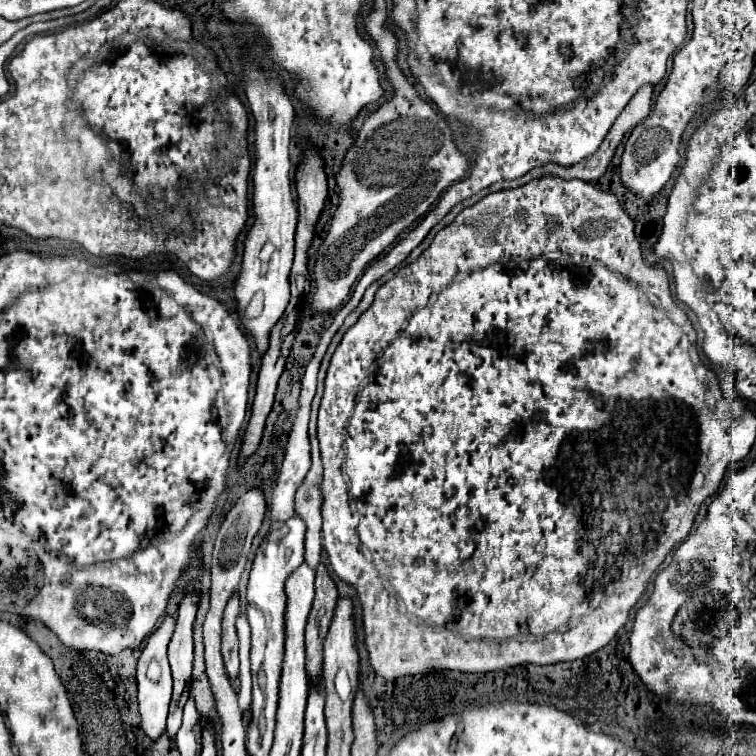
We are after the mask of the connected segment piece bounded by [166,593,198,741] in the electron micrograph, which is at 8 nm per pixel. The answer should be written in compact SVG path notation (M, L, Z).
M198 593L186 595L180 603L180 611L176 617L176 629L172 633L168 645L168 661L172 667L174 693L170 701L170 713L166 723L166 733L170 741L176 739L176 731L182 723L182 709L190 695L190 675L192 675L192 623L198 607Z

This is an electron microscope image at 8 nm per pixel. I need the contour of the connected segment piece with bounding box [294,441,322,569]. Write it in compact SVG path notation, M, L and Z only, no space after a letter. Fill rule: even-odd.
M318 441L310 443L310 455L312 455L312 467L302 481L302 485L296 491L294 497L294 511L296 515L306 523L306 563L316 569L320 565L322 557L322 495L318 495L318 487L322 485L322 461L320 461L320 449Z

